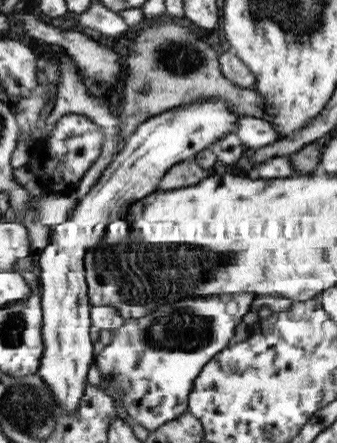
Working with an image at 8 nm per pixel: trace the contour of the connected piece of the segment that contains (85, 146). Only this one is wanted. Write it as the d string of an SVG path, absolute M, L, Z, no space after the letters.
M63 115L52 128L51 137L37 139L27 164L30 172L39 179L41 186L54 196L73 196L80 187L87 171L97 162L105 140L102 129L88 116Z

